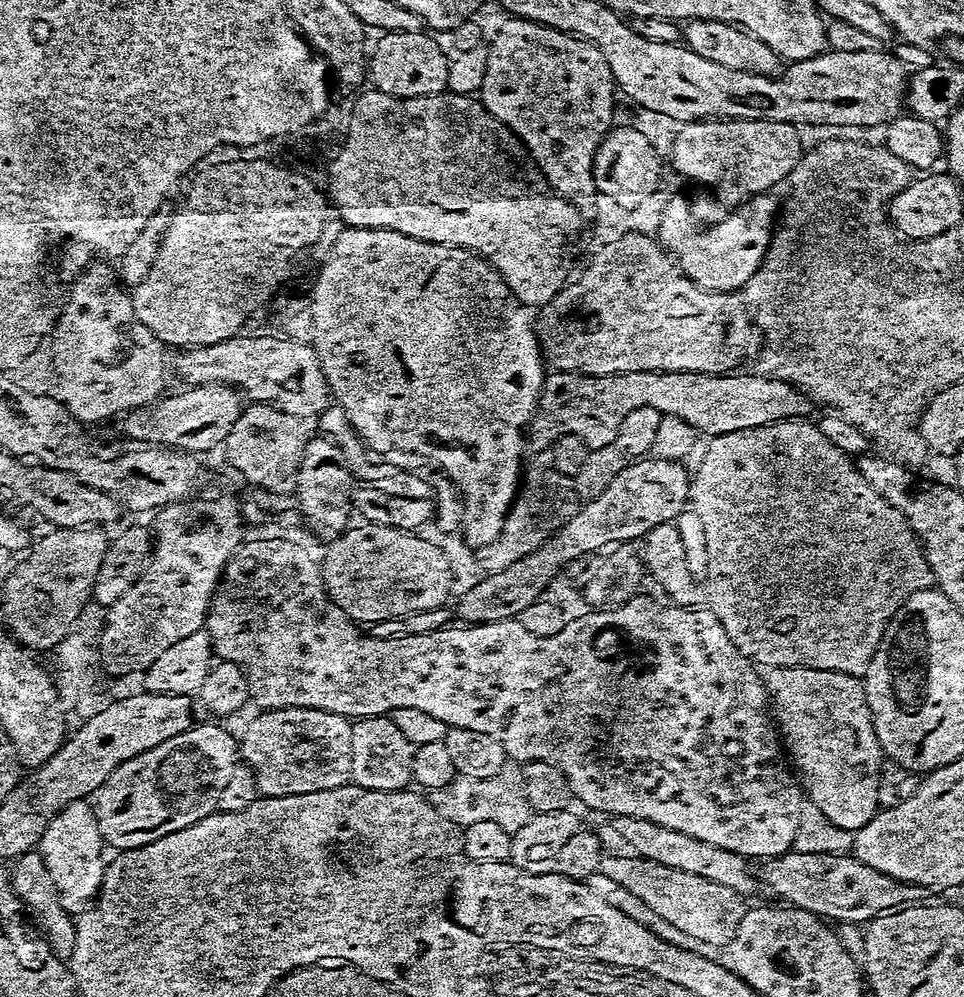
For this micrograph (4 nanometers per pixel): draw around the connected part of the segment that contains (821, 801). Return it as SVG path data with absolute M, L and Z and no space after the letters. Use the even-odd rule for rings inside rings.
M786 666L766 672L766 687L771 711L782 737L782 743L802 781L807 799L812 800L824 814L848 832L866 824L878 810L876 791L881 791L882 753L872 715L864 697L864 685L855 675L811 666Z

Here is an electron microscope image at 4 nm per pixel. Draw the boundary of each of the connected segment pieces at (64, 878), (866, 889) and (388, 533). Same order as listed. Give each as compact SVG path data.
M84 798L71 800L54 810L52 817L39 829L39 836L38 851L42 862L46 862L52 892L55 893L60 908L73 918L89 915L102 892L106 863L106 845L98 834L89 801Z
M789 850L780 856L763 861L764 880L772 892L781 896L785 905L801 908L807 912L815 912L821 918L837 916L840 920L861 920L867 922L879 915L883 910L892 910L897 906L907 905L917 899L917 889L913 885L893 880L891 876L882 874L870 866L866 866L852 854L839 852L798 852Z
M363 519L357 523L349 523L348 529L331 544L326 552L326 557L328 556L326 583L339 608L351 615L353 612L356 618L363 618L398 614L406 610L436 608L447 601L448 593L454 587L452 560L448 557L447 550L438 541L423 536L424 532L417 529L400 529L398 526Z

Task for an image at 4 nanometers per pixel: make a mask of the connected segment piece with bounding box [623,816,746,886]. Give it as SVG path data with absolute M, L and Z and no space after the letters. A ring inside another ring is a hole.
M629 816L623 821L624 840L633 848L633 853L639 857L665 864L671 868L678 868L684 872L693 872L695 876L705 876L717 884L735 885L736 875L743 870L746 864L745 857L738 852L730 852L726 848L716 847L704 840L694 838L673 828L662 826L658 822L643 820L637 816Z

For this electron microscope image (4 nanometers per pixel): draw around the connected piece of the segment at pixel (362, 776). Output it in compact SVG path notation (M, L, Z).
M360 714L348 725L347 779L363 788L399 788L410 777L412 744L384 714Z

